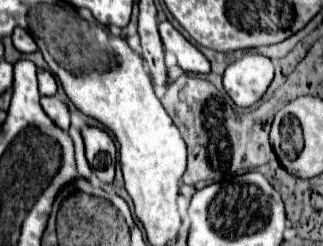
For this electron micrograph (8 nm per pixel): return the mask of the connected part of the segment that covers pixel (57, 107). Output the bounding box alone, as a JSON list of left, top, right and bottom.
[40,97,70,131]

